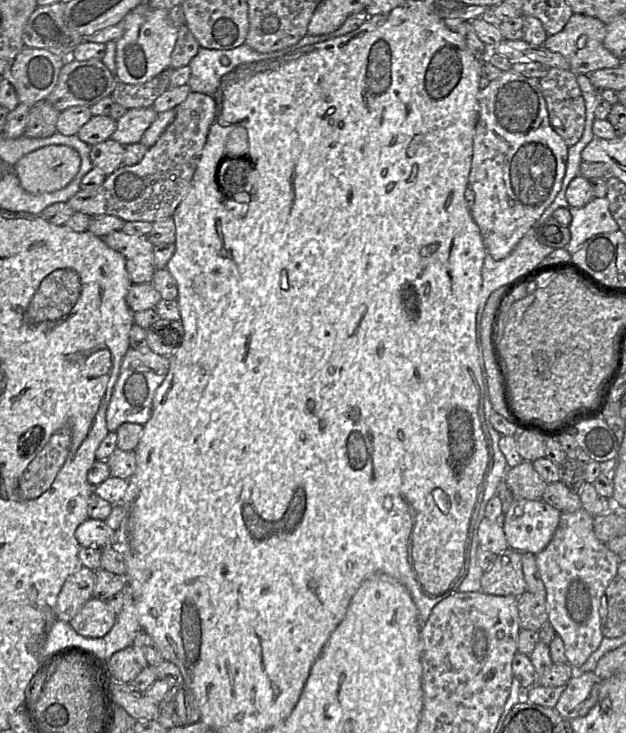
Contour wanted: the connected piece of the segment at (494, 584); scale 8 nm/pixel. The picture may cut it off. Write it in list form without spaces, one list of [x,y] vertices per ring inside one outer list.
[[[507,548],[496,555],[493,566],[481,577],[481,591],[496,596],[521,596],[527,591],[522,552]]]

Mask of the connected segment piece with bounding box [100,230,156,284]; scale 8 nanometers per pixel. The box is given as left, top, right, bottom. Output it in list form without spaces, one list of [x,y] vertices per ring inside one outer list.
[[[117,230],[100,238],[110,248],[124,255],[132,284],[151,283],[156,266],[153,258],[154,245],[149,241],[148,235]]]

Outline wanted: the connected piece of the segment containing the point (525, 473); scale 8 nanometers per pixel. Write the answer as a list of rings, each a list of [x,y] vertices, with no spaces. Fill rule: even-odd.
[[[524,460],[506,471],[504,482],[511,490],[514,499],[542,500],[548,484],[539,476],[532,463]]]

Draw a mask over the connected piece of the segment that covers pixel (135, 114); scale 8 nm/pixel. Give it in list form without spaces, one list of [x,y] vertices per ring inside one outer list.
[[[152,107],[129,109],[117,120],[117,128],[111,138],[122,145],[138,143],[157,116]]]

